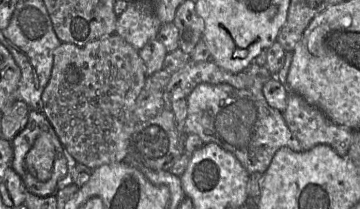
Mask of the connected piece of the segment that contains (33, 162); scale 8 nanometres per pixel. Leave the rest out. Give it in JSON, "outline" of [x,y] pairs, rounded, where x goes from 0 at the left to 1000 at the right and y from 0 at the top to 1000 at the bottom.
{"outline":[[[128,632],[111,636],[94,675],[86,713],[75,727],[69,780],[75,809],[108,866],[139,852],[147,813],[153,708]]]}

